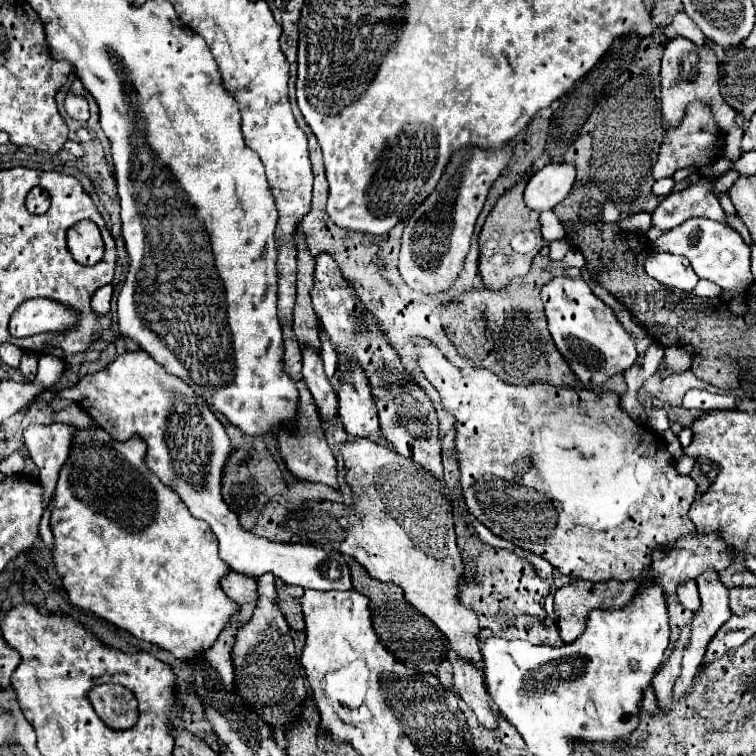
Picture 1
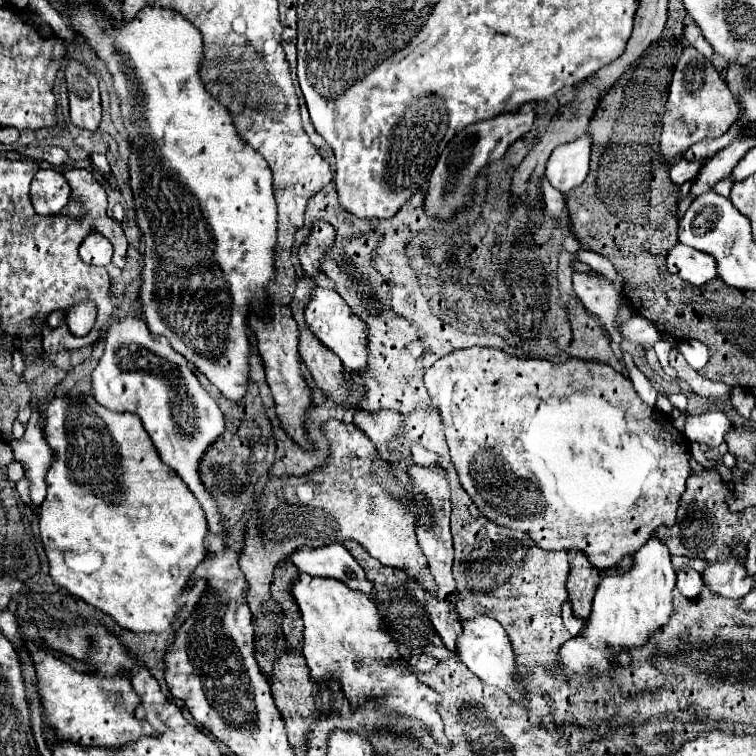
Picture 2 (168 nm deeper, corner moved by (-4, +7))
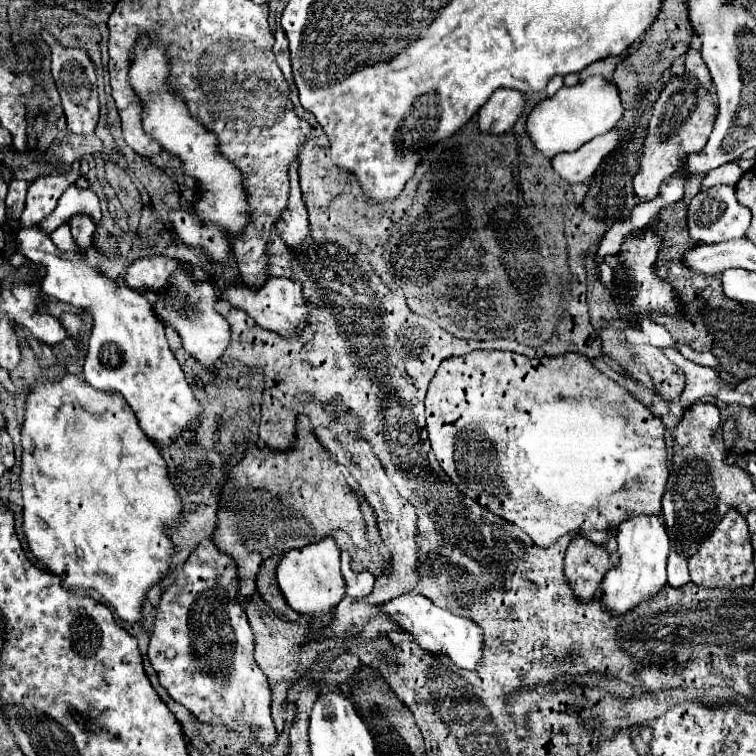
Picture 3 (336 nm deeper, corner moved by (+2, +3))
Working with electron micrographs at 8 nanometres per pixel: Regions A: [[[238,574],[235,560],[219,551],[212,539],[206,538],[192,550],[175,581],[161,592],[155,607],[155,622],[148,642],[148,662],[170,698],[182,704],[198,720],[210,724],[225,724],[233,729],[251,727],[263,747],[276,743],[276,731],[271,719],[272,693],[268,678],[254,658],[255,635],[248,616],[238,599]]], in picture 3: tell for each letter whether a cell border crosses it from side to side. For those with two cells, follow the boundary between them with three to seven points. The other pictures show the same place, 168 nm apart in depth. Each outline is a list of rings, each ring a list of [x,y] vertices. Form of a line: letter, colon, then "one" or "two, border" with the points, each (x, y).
A: one

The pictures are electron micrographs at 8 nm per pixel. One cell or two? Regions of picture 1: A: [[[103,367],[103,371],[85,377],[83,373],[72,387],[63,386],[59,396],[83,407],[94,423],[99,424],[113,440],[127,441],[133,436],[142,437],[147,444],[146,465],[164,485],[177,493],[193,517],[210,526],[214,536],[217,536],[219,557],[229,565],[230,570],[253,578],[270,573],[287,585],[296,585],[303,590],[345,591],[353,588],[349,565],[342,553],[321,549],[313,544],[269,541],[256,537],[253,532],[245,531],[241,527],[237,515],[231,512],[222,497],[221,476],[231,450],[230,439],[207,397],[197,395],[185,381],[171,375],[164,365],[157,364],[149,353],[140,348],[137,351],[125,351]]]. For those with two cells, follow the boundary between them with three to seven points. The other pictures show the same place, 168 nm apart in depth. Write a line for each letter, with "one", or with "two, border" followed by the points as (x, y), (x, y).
A: one

